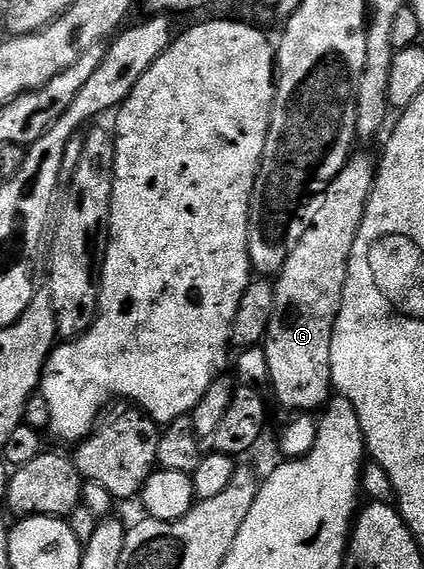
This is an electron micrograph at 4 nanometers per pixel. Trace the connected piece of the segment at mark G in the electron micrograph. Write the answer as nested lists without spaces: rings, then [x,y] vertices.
[[[357,150],[350,155],[349,161],[343,166],[343,170],[339,170],[337,177],[330,182],[327,186],[327,190],[323,193],[321,205],[315,214],[315,218],[311,222],[311,226],[307,230],[307,234],[303,234],[303,238],[295,246],[295,250],[291,250],[287,262],[281,267],[279,275],[276,277],[275,287],[273,289],[273,293],[275,294],[275,310],[271,314],[269,332],[265,335],[263,341],[263,355],[267,362],[267,366],[269,367],[269,380],[271,381],[271,385],[273,384],[273,392],[277,395],[277,400],[283,407],[290,408],[290,413],[316,413],[318,410],[324,409],[325,405],[328,404],[331,399],[331,389],[333,388],[333,379],[331,378],[331,338],[333,337],[333,327],[337,321],[337,312],[341,309],[341,299],[343,298],[343,290],[345,289],[345,283],[347,282],[347,270],[349,269],[351,250],[355,246],[355,238],[359,234],[359,226],[363,222],[363,214],[367,210],[369,195],[373,193],[373,183],[377,177],[377,166],[378,161],[374,159],[374,157],[372,160],[365,152]]]

